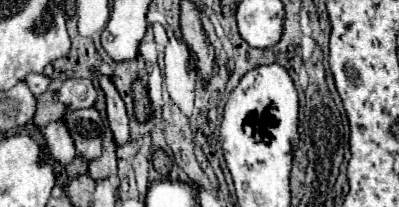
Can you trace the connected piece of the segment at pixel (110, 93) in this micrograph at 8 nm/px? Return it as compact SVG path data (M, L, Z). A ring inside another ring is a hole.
M96 72L96 78L98 78L98 84L106 96L106 116L108 116L110 130L114 134L114 142L126 144L130 140L130 128L128 128L128 114L126 114L124 102L108 76Z

